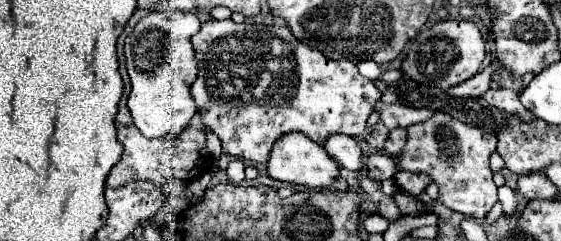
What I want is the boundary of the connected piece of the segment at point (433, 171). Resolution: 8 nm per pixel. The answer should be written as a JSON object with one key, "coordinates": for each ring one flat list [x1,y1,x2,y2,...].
{"coordinates":[[438,112,430,120,414,124,408,128,408,142,402,150,402,160,396,162,388,154,384,156,368,156,368,176,382,182,388,176,394,176,398,170,408,172,426,172,438,184,438,202,448,206,450,210,484,218,492,206,498,202,496,184,492,180,490,170,490,154,496,150,496,136,492,132,484,132,480,128,468,126,450,114]]}

